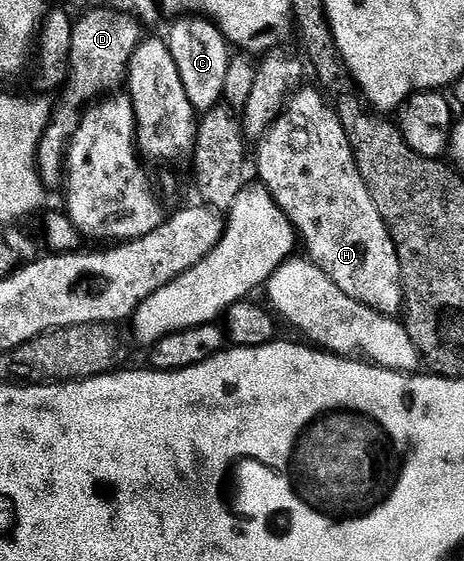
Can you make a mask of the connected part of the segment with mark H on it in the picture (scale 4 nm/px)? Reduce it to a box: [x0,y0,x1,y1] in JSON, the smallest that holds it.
[255,87,405,317]

